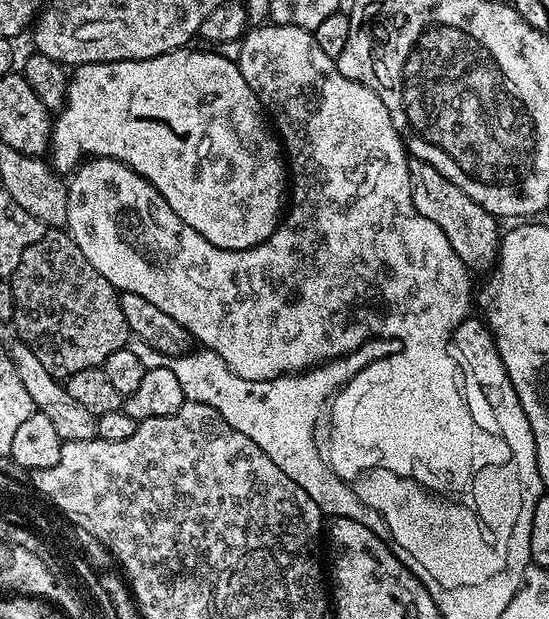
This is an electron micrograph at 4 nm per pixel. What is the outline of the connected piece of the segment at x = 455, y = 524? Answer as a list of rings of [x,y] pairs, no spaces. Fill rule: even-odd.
[[[261,24],[250,29],[245,37],[240,39],[241,51],[235,54],[235,61],[239,72],[243,72],[243,80],[253,89],[262,107],[267,111],[276,133],[279,135],[283,149],[287,155],[287,166],[291,171],[291,205],[287,213],[277,223],[277,231],[263,244],[246,250],[228,250],[227,248],[215,248],[211,240],[203,240],[195,228],[188,226],[175,212],[171,212],[171,204],[163,200],[163,196],[153,185],[139,172],[135,172],[127,164],[110,158],[89,158],[82,161],[76,170],[72,171],[68,179],[69,195],[67,196],[67,220],[65,226],[67,232],[79,244],[79,252],[91,260],[91,268],[99,272],[119,292],[135,292],[135,296],[143,296],[143,300],[151,300],[159,312],[167,312],[198,343],[202,342],[205,350],[213,350],[219,357],[232,368],[243,380],[271,380],[280,378],[281,375],[290,372],[308,370],[311,366],[319,366],[323,362],[330,362],[333,358],[342,358],[344,354],[350,354],[353,350],[364,346],[371,338],[396,338],[398,342],[407,347],[407,358],[399,362],[399,376],[393,376],[393,396],[391,392],[371,394],[371,404],[365,404],[365,410],[361,410],[361,426],[357,426],[359,440],[353,444],[353,456],[351,460],[339,460],[339,456],[327,456],[327,461],[333,467],[333,471],[344,482],[352,486],[354,492],[375,511],[389,529],[388,537],[395,543],[398,551],[406,550],[418,566],[415,566],[421,583],[426,586],[431,578],[439,578],[443,584],[453,586],[469,586],[471,582],[481,582],[481,586],[495,582],[503,576],[503,572],[509,570],[509,550],[511,550],[511,538],[515,538],[517,522],[525,511],[527,488],[524,480],[526,474],[521,468],[521,462],[515,459],[509,441],[503,440],[503,436],[497,434],[497,430],[479,428],[467,408],[465,399],[465,375],[461,369],[460,361],[451,349],[453,329],[465,318],[470,317],[469,305],[475,302],[475,282],[471,277],[471,271],[460,256],[451,248],[451,240],[443,236],[443,228],[439,224],[431,224],[427,216],[423,216],[415,208],[411,200],[411,176],[409,175],[410,155],[401,140],[401,133],[395,128],[391,116],[387,112],[387,104],[379,100],[379,96],[371,88],[343,76],[339,72],[336,61],[319,48],[314,35],[303,28],[291,28],[290,26],[275,26]],[[475,474],[481,474],[481,532],[477,528],[477,520],[469,514],[470,508],[477,508],[477,494],[475,494]],[[421,494],[441,506],[441,514],[449,514],[449,518],[433,518],[433,506],[425,506],[425,514],[421,514],[421,506],[413,506],[413,498],[421,497]],[[459,505],[463,506],[465,514],[457,514]]]

